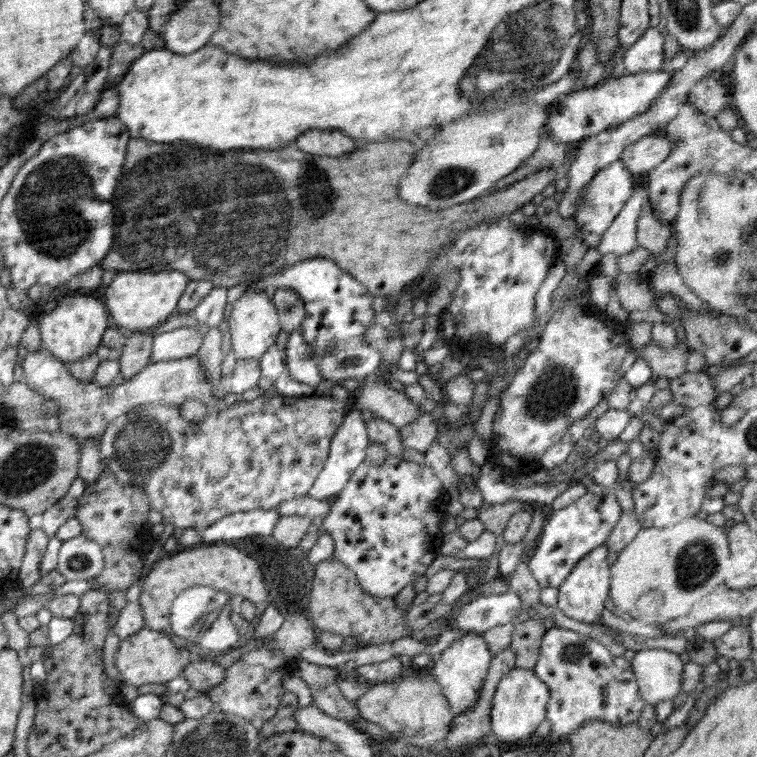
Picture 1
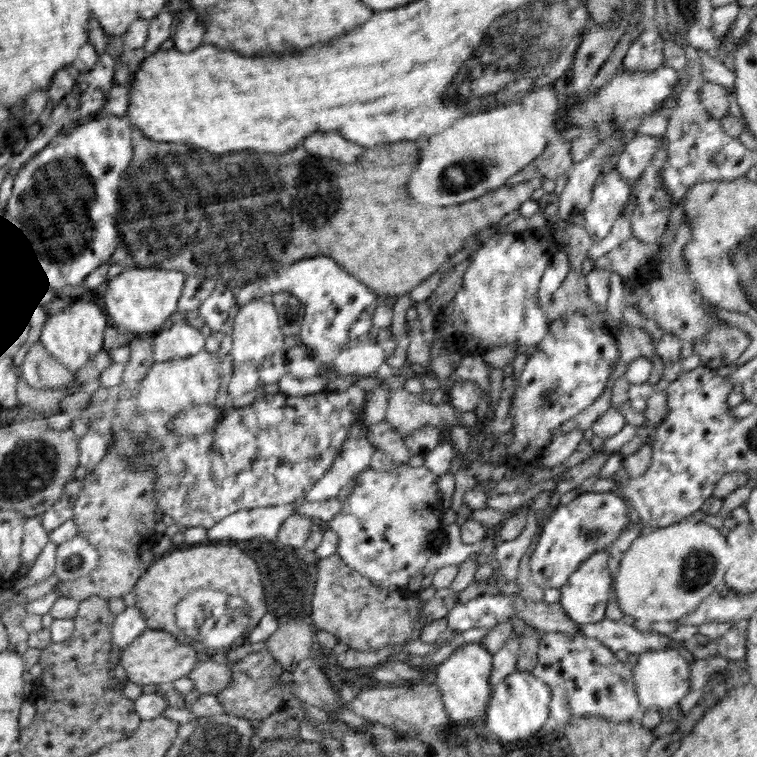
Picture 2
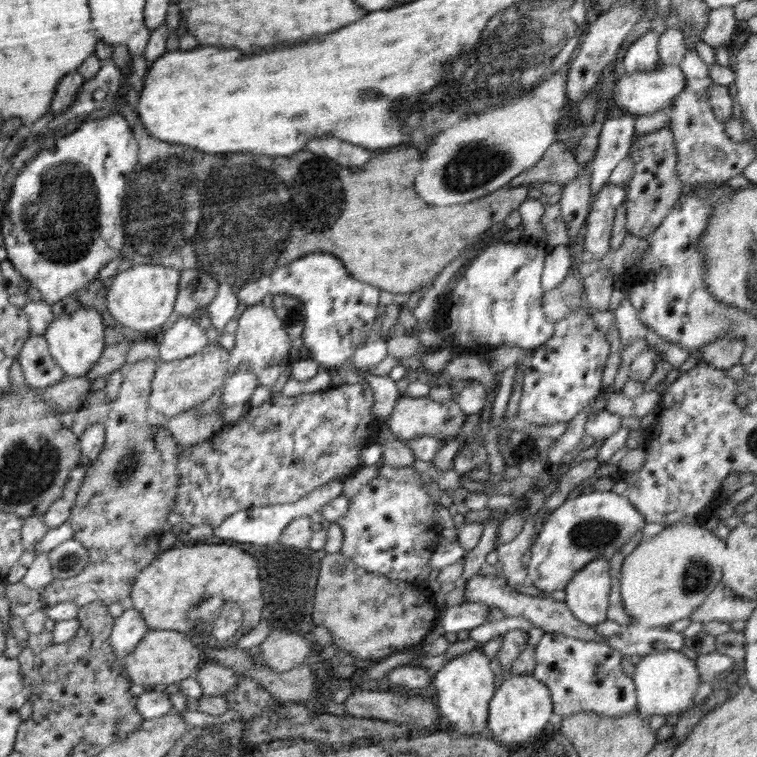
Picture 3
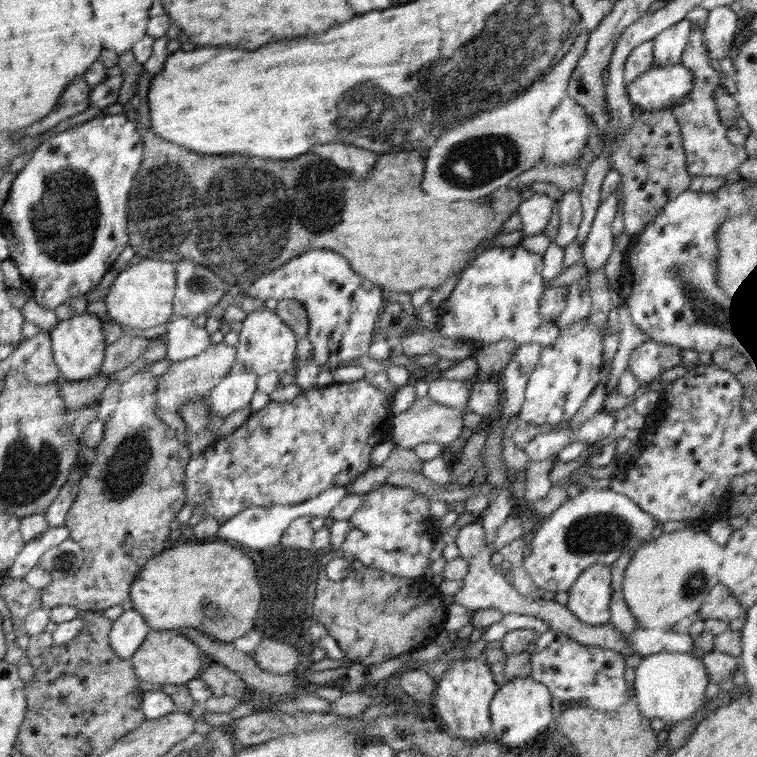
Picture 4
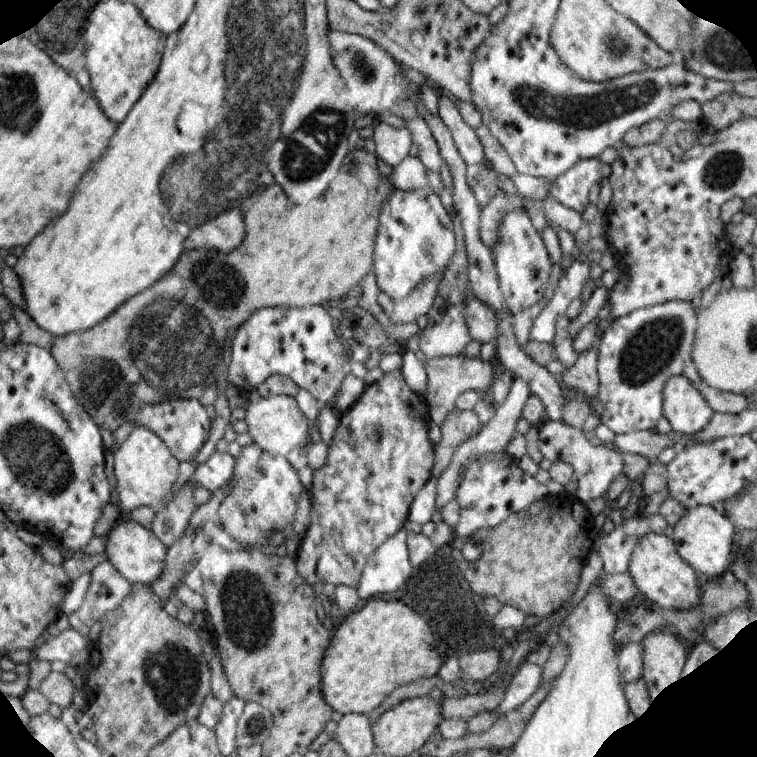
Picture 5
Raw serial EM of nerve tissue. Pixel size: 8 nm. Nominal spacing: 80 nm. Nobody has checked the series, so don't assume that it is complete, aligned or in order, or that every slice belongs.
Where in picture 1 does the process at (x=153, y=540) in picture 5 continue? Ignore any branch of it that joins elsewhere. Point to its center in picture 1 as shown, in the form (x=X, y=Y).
(x=74, y=330)

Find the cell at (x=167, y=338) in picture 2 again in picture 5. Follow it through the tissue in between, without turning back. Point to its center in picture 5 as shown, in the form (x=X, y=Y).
(x=212, y=474)

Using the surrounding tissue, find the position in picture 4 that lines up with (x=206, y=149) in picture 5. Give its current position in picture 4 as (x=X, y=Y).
(x=397, y=92)

